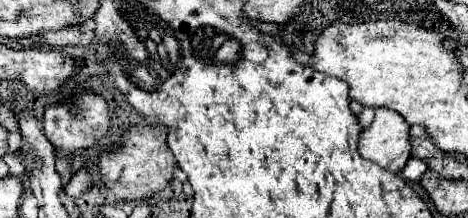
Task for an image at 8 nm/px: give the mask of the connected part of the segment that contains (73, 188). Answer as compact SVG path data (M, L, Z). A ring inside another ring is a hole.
M80 170L80 172L76 172L76 174L70 178L70 182L66 184L64 192L66 192L68 196L72 196L72 198L78 200L78 198L84 196L84 192L90 188L90 182L92 182L92 176L90 176L88 172Z

